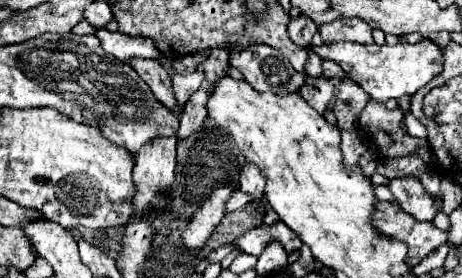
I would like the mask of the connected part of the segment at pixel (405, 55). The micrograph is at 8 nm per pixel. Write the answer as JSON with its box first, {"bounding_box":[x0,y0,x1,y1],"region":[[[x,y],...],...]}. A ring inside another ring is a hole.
{"bounding_box":[311,39,443,103],"region":[[[423,39],[415,45],[359,45],[359,43],[331,43],[321,47],[311,47],[321,59],[331,59],[343,67],[343,71],[375,101],[387,103],[389,99],[399,99],[403,95],[413,97],[423,85],[427,85],[443,69],[443,49],[431,41]]]}

